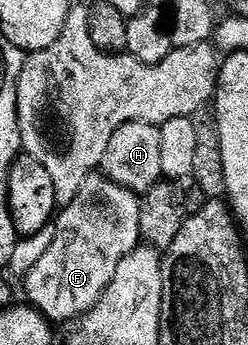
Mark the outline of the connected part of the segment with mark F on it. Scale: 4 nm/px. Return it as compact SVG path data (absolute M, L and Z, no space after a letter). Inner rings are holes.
M104 174L88 176L79 194L75 194L75 202L60 209L55 220L57 237L25 276L26 301L50 322L72 322L90 312L111 278L115 278L119 262L142 243L140 217L138 193L119 186Z

